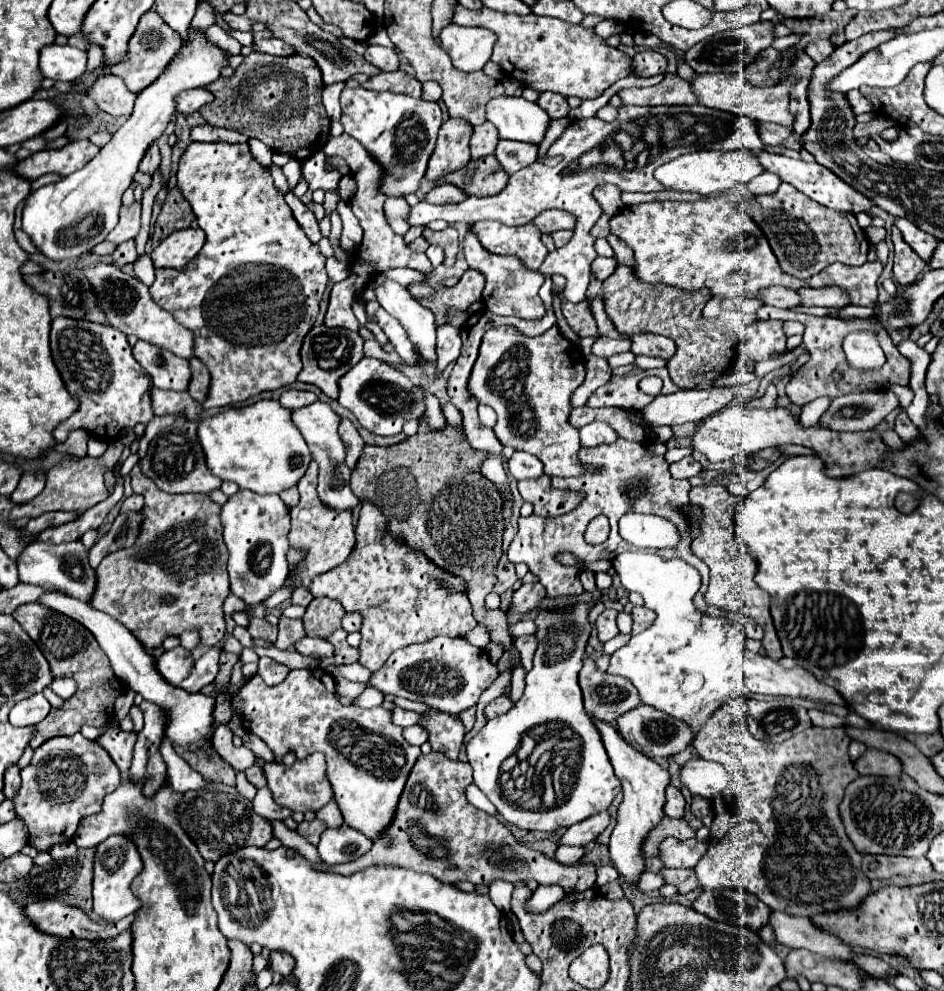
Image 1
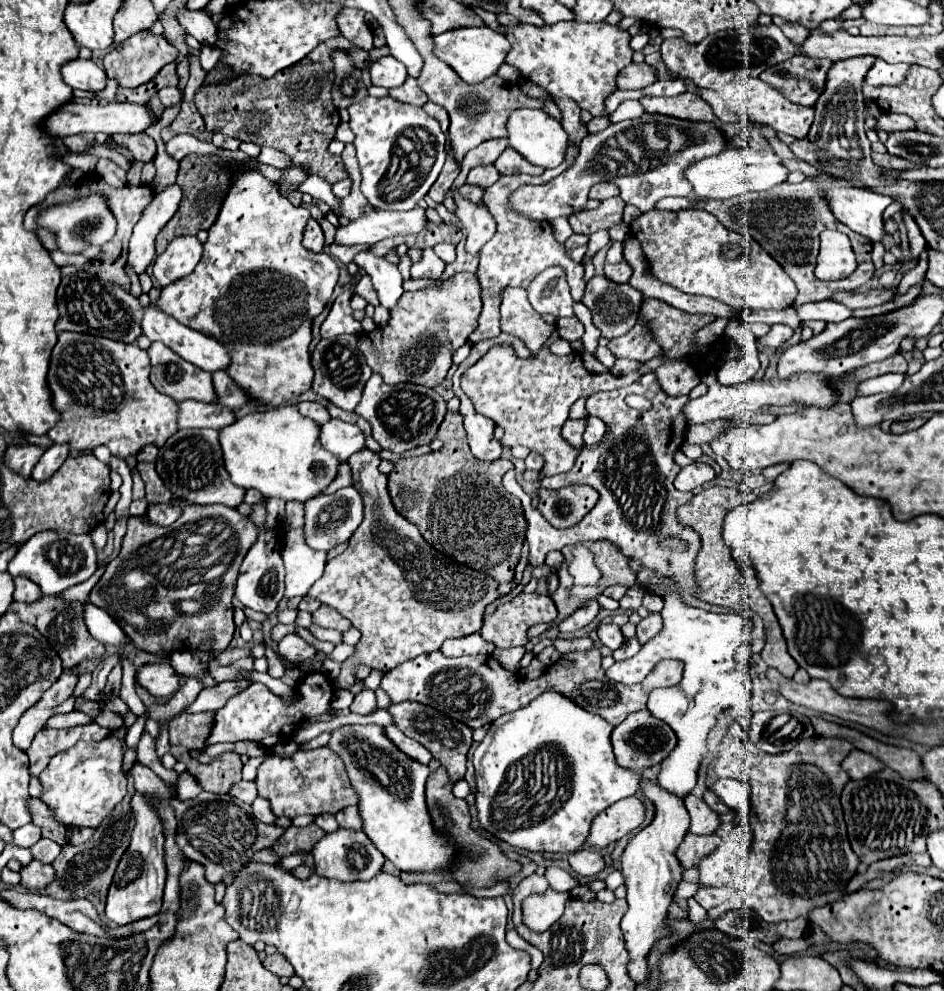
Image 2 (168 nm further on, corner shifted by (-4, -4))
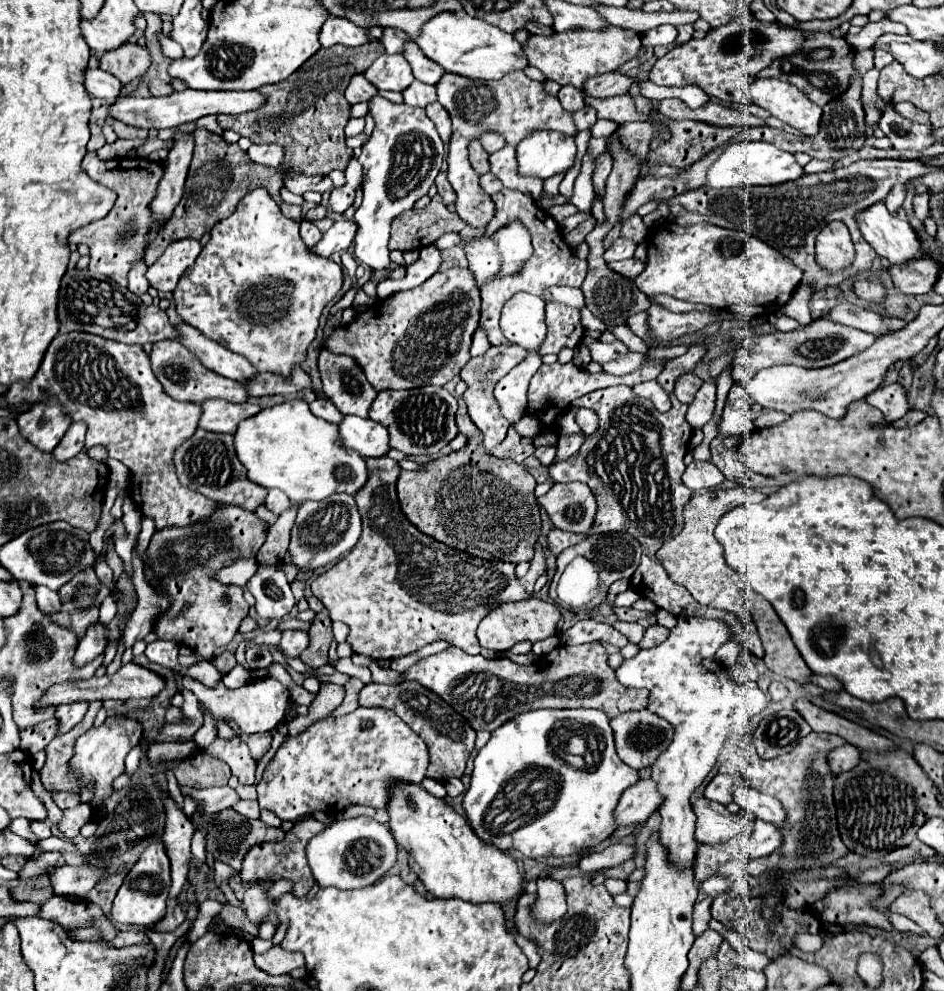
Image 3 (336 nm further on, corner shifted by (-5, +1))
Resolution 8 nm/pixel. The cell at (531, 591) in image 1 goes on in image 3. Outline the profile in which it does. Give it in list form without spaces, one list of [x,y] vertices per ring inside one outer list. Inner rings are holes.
[[[527,599],[527,601],[517,601],[517,603],[503,603],[497,609],[493,609],[481,623],[477,629],[477,637],[483,649],[491,649],[491,651],[507,651],[511,649],[515,643],[519,641],[541,641],[547,637],[557,635],[557,623],[561,619],[561,611],[557,605],[541,601],[541,599]]]

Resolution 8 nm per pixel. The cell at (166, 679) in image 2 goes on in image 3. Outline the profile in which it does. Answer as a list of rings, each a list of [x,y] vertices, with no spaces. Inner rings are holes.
[[[127,663],[121,665],[121,669],[115,675],[103,675],[103,677],[91,677],[91,679],[75,679],[75,681],[67,681],[67,683],[59,683],[53,685],[47,693],[43,693],[43,699],[39,699],[39,703],[35,703],[35,707],[59,707],[59,705],[67,705],[67,703],[77,703],[77,701],[129,701],[129,699],[151,699],[155,697],[161,689],[165,687],[165,681],[151,673],[149,669],[135,665],[135,663]]]

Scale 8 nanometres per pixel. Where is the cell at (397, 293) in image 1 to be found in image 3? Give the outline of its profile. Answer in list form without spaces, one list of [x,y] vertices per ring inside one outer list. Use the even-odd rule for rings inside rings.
[[[377,95],[369,101],[369,111],[375,119],[375,129],[359,157],[363,165],[363,203],[353,217],[357,223],[353,255],[371,269],[387,269],[391,265],[387,249],[391,221],[429,191],[441,171],[445,145],[425,109],[395,105]]]

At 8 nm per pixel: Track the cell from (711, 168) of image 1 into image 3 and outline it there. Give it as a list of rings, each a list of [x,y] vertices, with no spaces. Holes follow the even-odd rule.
[[[741,141],[729,145],[719,159],[707,171],[707,185],[715,189],[723,187],[749,187],[749,185],[777,185],[795,181],[803,175],[803,167],[795,161],[791,153],[777,149],[773,143],[767,141]]]

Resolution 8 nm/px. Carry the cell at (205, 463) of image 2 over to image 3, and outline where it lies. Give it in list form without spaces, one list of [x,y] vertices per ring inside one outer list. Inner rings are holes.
[[[197,429],[197,433],[175,451],[175,469],[177,469],[179,481],[185,487],[191,487],[193,491],[199,491],[205,497],[215,499],[223,505],[237,505],[247,511],[255,511],[259,505],[265,503],[267,489],[247,479],[247,469],[239,463],[235,455],[233,435],[209,433],[209,431]]]

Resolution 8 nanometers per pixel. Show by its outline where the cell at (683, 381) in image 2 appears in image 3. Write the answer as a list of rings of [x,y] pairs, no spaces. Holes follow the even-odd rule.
[[[687,373],[687,375],[681,375],[675,383],[675,395],[681,399],[681,403],[685,405],[691,405],[691,401],[695,399],[695,393],[697,389],[703,385],[703,381],[693,375],[693,373]]]

